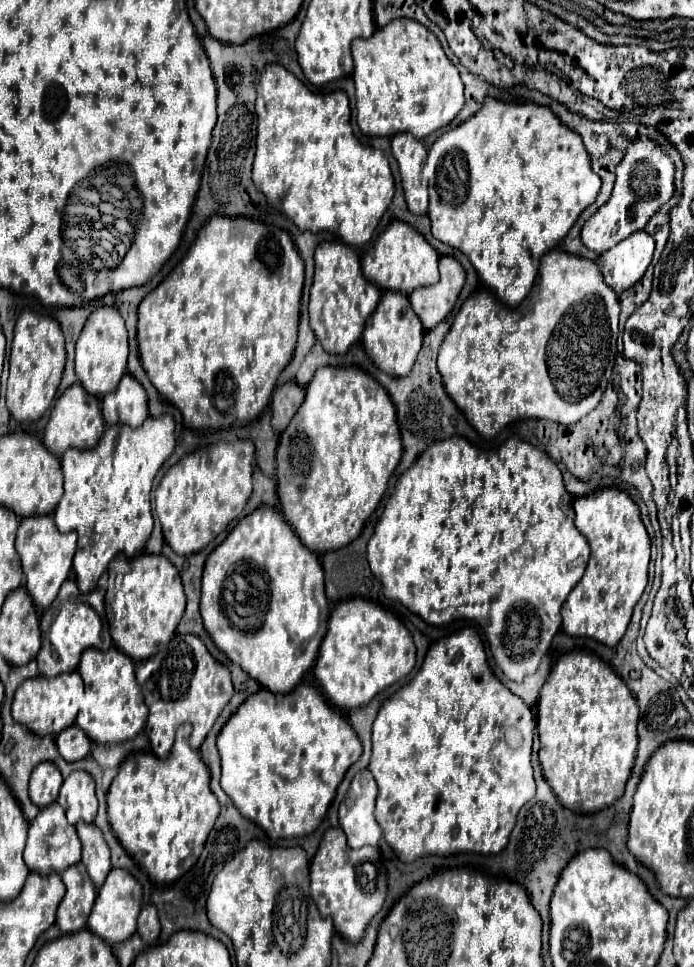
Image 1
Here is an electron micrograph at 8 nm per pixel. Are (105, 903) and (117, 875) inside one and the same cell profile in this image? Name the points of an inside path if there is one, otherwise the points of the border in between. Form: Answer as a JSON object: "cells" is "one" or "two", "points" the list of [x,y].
{"cells":"one","points":[[111,889]]}

